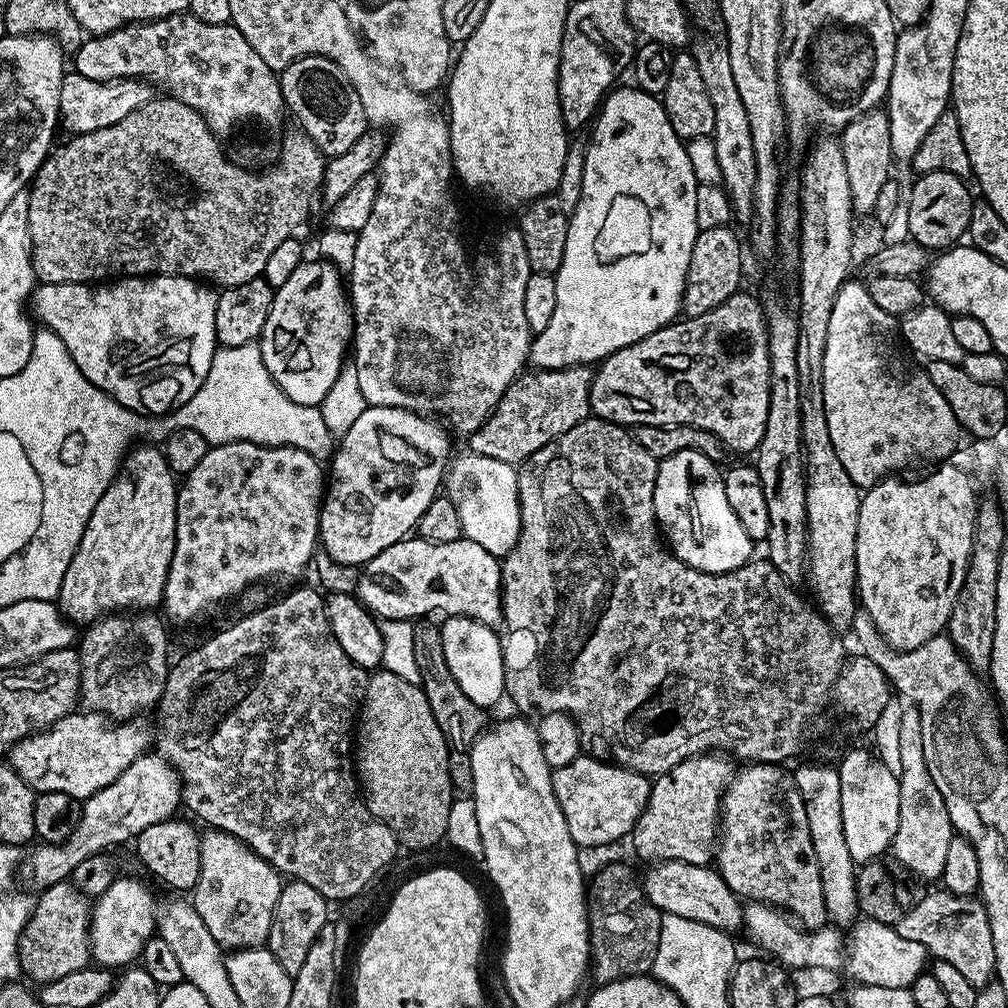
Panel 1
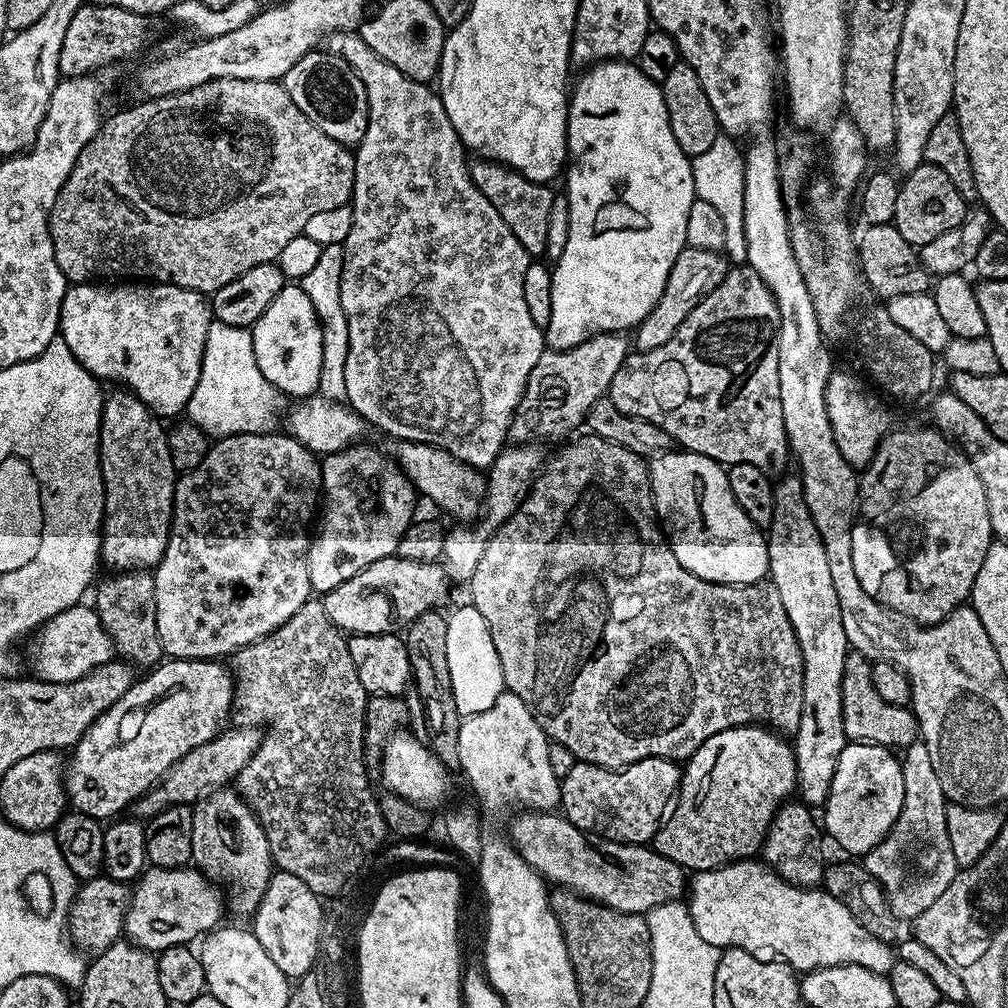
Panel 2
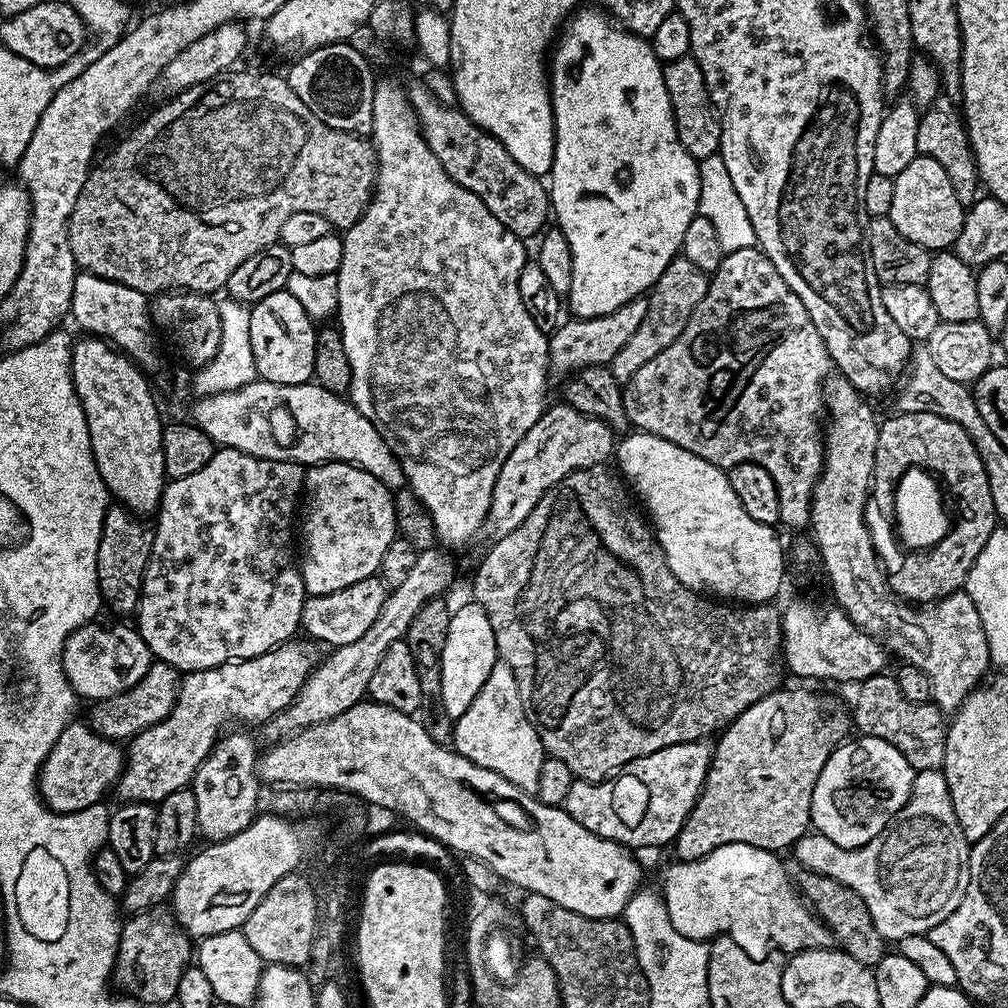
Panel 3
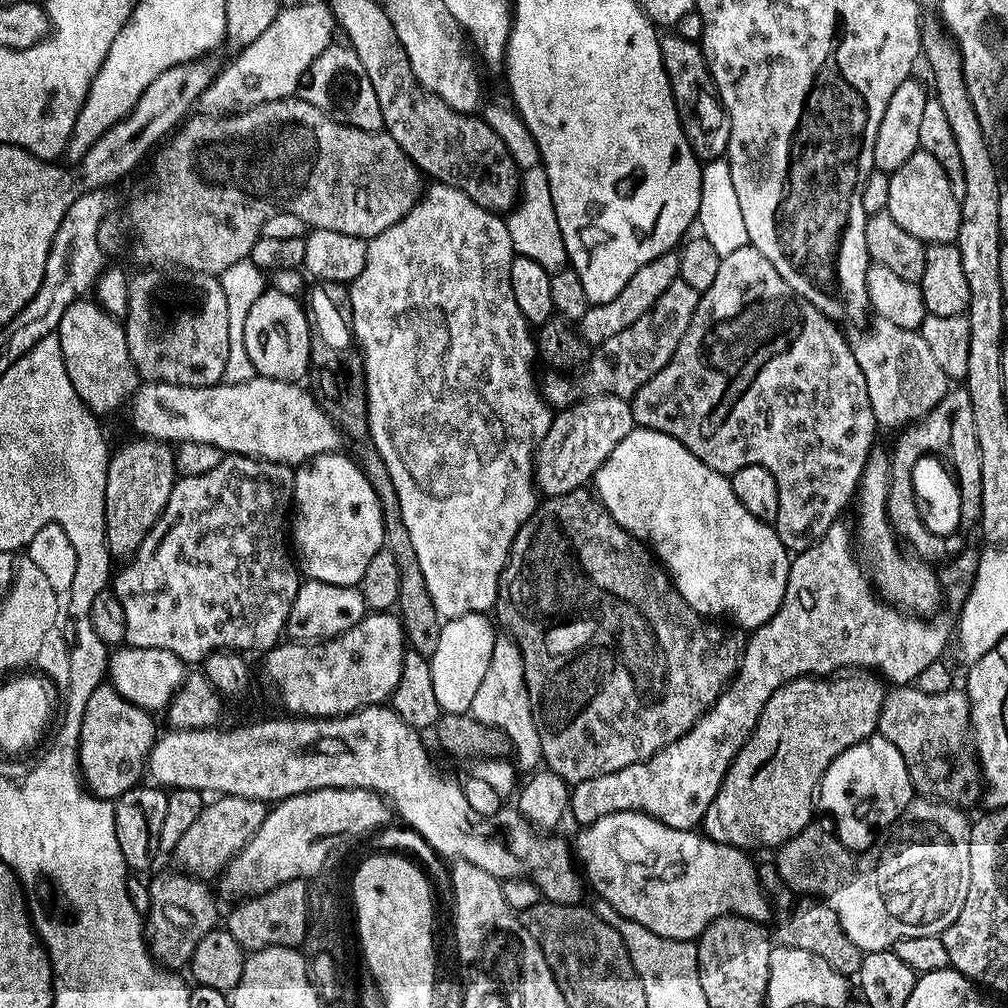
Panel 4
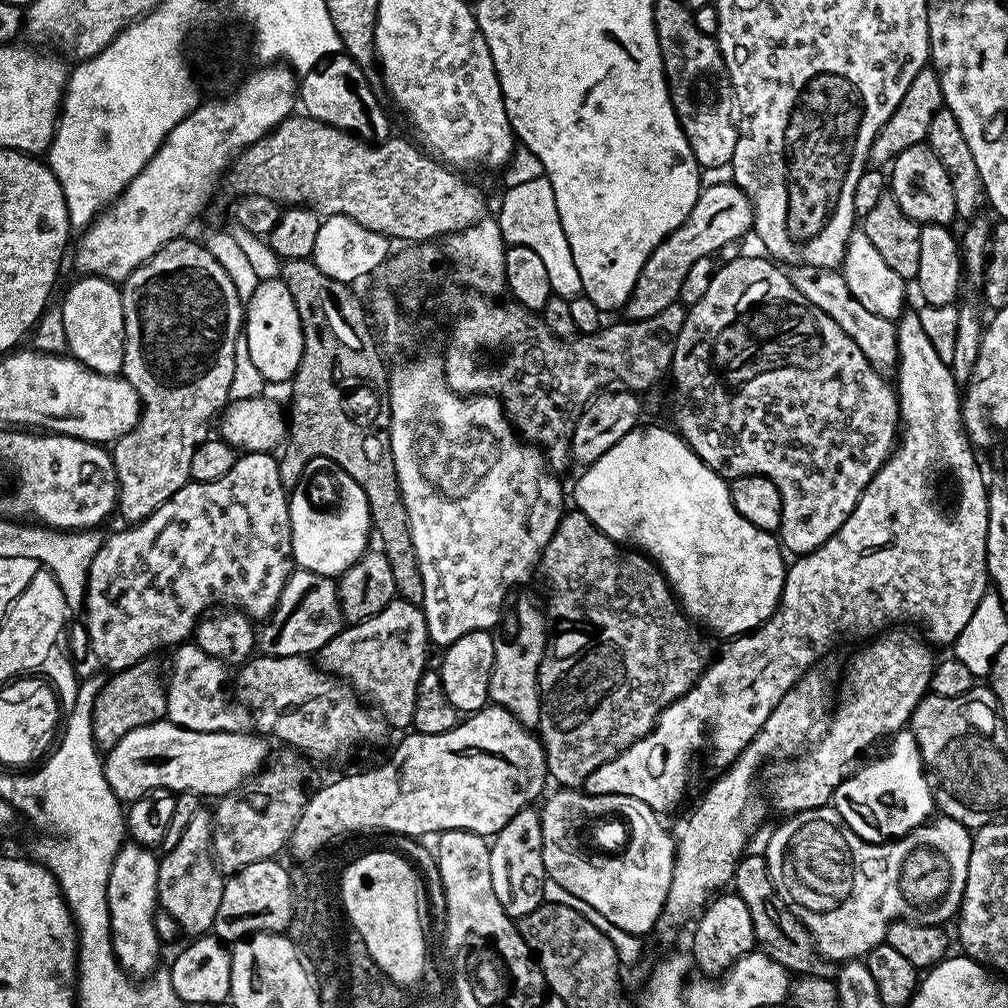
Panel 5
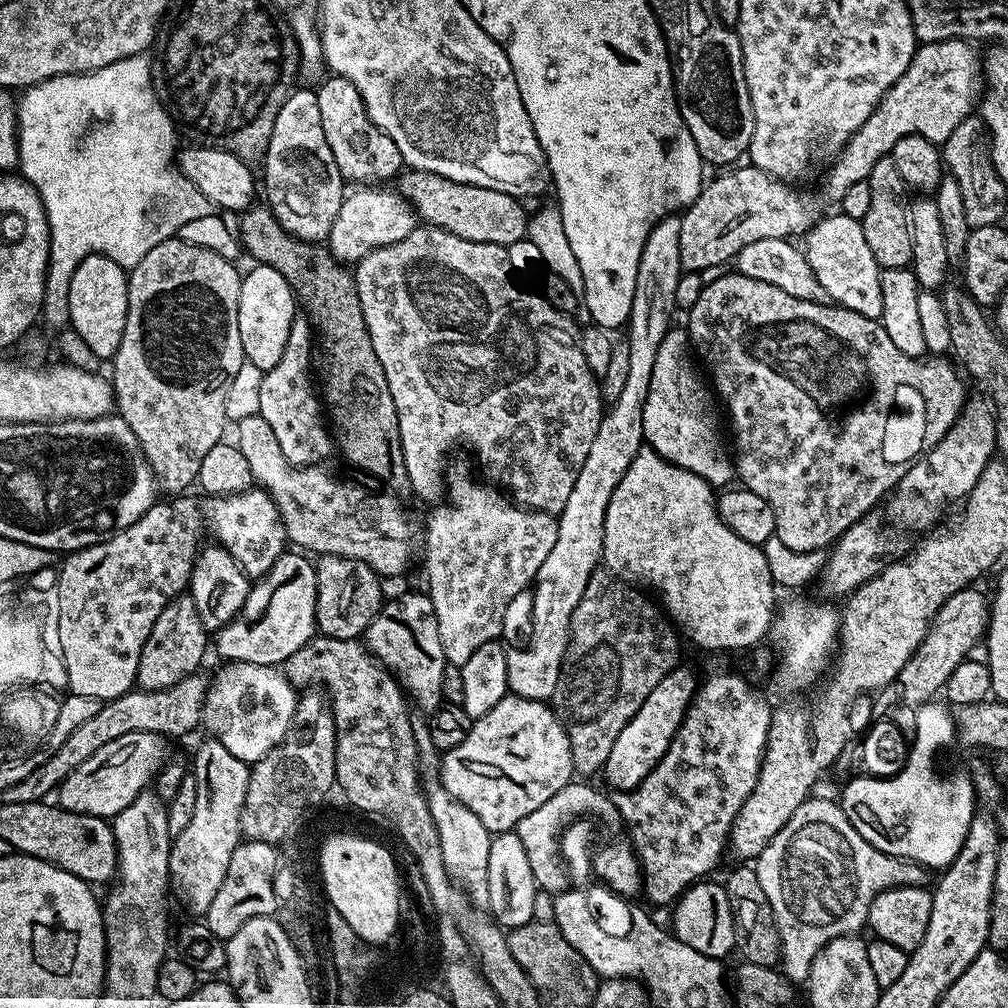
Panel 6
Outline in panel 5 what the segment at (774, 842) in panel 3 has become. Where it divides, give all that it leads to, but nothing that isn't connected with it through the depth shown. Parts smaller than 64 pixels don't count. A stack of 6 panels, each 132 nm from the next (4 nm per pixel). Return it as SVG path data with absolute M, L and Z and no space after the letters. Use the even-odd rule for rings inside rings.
M900 632L897 636L887 636L873 639L871 641L873 644L869 648L864 648L861 652L856 653L849 662L848 673L844 676L844 685L841 688L839 685L838 688L838 703L831 713L832 721L829 722L824 737L817 742L816 748L809 747L807 751L795 757L791 762L777 767L780 769L769 778L768 796L778 811L784 812L783 814L795 814L811 808L823 808L831 805L832 796L849 771L848 763L863 748L870 747L875 740L880 740L883 736L891 737L901 731L911 721L920 699L929 695L932 686L932 671L936 669L937 661L937 657L932 656L931 650L933 651L933 649L923 639L920 641L918 637L911 636L908 632Z

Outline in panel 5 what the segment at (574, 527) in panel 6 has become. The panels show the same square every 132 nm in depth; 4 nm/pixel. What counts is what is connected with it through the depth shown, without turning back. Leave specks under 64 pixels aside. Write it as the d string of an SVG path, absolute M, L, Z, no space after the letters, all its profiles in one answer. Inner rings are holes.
M524 596L516 604L516 629L505 640L496 640L494 670L490 674L489 701L497 708L504 708L525 728L535 729L540 723L540 688L538 674L544 650L548 647L546 612Z

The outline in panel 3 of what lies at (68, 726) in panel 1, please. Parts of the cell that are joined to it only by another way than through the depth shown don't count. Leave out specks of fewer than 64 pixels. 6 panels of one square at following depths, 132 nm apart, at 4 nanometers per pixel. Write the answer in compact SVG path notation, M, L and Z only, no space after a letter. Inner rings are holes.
M289 642L286 644L280 644L277 648L271 648L266 654L258 654L254 658L249 660L233 660L231 664L223 664L217 668L211 668L210 670L202 670L201 672L187 673L180 681L180 689L176 695L176 704L170 710L170 714L162 722L158 722L154 726L150 726L146 730L142 730L138 735L133 736L130 743L126 748L126 763L124 765L124 772L120 775L120 779L116 782L114 789L115 795L118 794L119 798L124 802L135 802L137 804L156 804L159 801L164 800L170 794L174 794L174 790L182 790L189 787L194 778L194 774L198 770L198 766L202 766L202 762L210 754L210 750L216 745L217 740L220 739L222 733L229 727L228 724L231 720L241 720L244 724L255 724L255 726L261 726L267 723L268 720L275 718L278 713L285 711L288 706L295 702L296 697L299 696L302 690L303 684L307 678L313 672L318 664L318 657L316 658L316 652L311 648L313 645L308 644L296 644L297 642Z

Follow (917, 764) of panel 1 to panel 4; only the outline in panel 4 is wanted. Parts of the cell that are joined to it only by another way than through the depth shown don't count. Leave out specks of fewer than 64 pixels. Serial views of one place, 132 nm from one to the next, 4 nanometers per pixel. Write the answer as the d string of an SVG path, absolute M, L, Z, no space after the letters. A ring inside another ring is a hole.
M916 798L912 803L904 809L904 813L900 816L895 824L887 829L888 837L881 839L872 845L871 848L857 854L852 849L847 848L844 843L838 839L831 831L828 832L824 828L819 828L816 822L808 825L798 834L794 834L794 838L790 838L785 844L781 844L775 853L774 863L780 876L784 879L785 884L792 889L793 893L803 894L808 898L819 897L821 901L835 910L840 919L842 930L846 934L846 938L850 938L850 942L854 942L854 946L858 946L861 952L886 952L889 951L902 938L922 938L923 936L940 936L954 922L954 918L958 918L958 914L962 914L962 906L966 906L966 890L970 890L970 820L967 820L965 813L957 808L955 804L946 804L939 800L931 798Z

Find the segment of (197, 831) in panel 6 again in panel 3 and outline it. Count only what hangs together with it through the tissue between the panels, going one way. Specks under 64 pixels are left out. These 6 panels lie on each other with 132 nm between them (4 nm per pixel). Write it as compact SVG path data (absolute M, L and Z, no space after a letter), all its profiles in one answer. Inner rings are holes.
M157 906L129 915L123 921L114 980L120 983L125 997L138 1000L144 1006L163 1006L176 999L178 981L193 960L194 944L188 933L177 924L175 915L167 907Z

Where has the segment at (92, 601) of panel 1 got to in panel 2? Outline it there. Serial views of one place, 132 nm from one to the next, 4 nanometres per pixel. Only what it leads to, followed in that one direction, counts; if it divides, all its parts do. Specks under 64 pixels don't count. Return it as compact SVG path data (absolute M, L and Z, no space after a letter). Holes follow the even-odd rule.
M127 390L116 391L120 392L114 393L113 396L111 393L111 395L105 399L102 418L100 419L100 473L104 479L104 523L102 525L102 535L100 538L100 559L103 567L108 567L108 570L119 570L122 572L152 570L165 559L164 552L167 553L169 551L168 531L172 529L172 503L174 502L174 490L176 489L178 474L170 462L168 433L165 425L160 425L163 424L161 417L149 410L133 392Z

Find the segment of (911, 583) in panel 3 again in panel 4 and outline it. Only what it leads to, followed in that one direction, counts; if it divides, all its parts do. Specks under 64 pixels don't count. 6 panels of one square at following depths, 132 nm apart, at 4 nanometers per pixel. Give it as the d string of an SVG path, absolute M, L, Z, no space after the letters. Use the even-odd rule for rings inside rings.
M963 386L953 387L946 398L942 398L942 402L938 402L938 406L934 406L934 410L930 410L923 420L907 425L897 436L900 437L897 438L896 445L890 448L892 469L886 512L892 527L896 529L897 537L920 559L936 566L961 552L960 536L939 536L927 528L921 505L912 489L911 471L923 456L937 456L947 461L960 490L961 525L965 529L975 529L979 525L982 514L982 457L978 454L978 434L974 434L974 409L970 407L968 389Z

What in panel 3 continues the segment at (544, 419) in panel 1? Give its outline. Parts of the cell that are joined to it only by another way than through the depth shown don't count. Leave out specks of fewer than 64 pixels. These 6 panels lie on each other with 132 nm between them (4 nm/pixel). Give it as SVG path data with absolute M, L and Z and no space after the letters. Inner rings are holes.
M647 295L626 302L626 306L618 306L605 316L594 318L568 318L561 323L555 332L548 336L548 362L553 373L571 374L586 366L611 365L614 354L626 346L626 341L642 326L642 318L646 318Z

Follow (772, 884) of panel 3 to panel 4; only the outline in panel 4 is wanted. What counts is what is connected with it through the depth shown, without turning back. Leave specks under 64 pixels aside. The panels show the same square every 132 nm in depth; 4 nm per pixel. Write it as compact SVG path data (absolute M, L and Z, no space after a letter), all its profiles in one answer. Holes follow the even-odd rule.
M618 812L615 816L603 816L594 822L583 825L579 831L580 833L576 836L576 844L574 840L574 856L586 877L587 883L589 880L592 883L593 890L597 892L595 895L599 899L610 902L610 906L614 906L614 910L618 910L626 918L646 926L646 930L654 930L654 934L658 934L662 938L695 941L706 930L706 926L718 919L719 916L741 916L757 922L767 921L767 916L769 919L769 897L761 889L757 865L755 863L752 865L752 860L748 857L751 855L745 849L735 848L729 844L719 844L696 830L671 828L662 822L658 822L654 817L646 815L645 812Z

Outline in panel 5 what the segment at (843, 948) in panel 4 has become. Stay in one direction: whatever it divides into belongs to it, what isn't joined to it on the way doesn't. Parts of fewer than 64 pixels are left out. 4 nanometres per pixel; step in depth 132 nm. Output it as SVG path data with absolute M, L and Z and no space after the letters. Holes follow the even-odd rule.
M745 854L741 856L739 862L736 863L736 873L732 875L731 883L736 884L735 895L740 896L742 902L746 902L746 910L750 910L750 918L756 923L754 934L759 947L765 954L774 958L774 962L778 962L792 974L835 977L838 971L837 965L833 961L825 960L817 952L816 946L812 942L812 935L806 930L806 926L799 916L791 911L784 910L785 912L781 916L776 916L773 920L768 920L763 924L764 916L760 913L760 907L768 899L773 899L774 896L772 879L768 876L768 862L763 855L751 856L751 854Z

